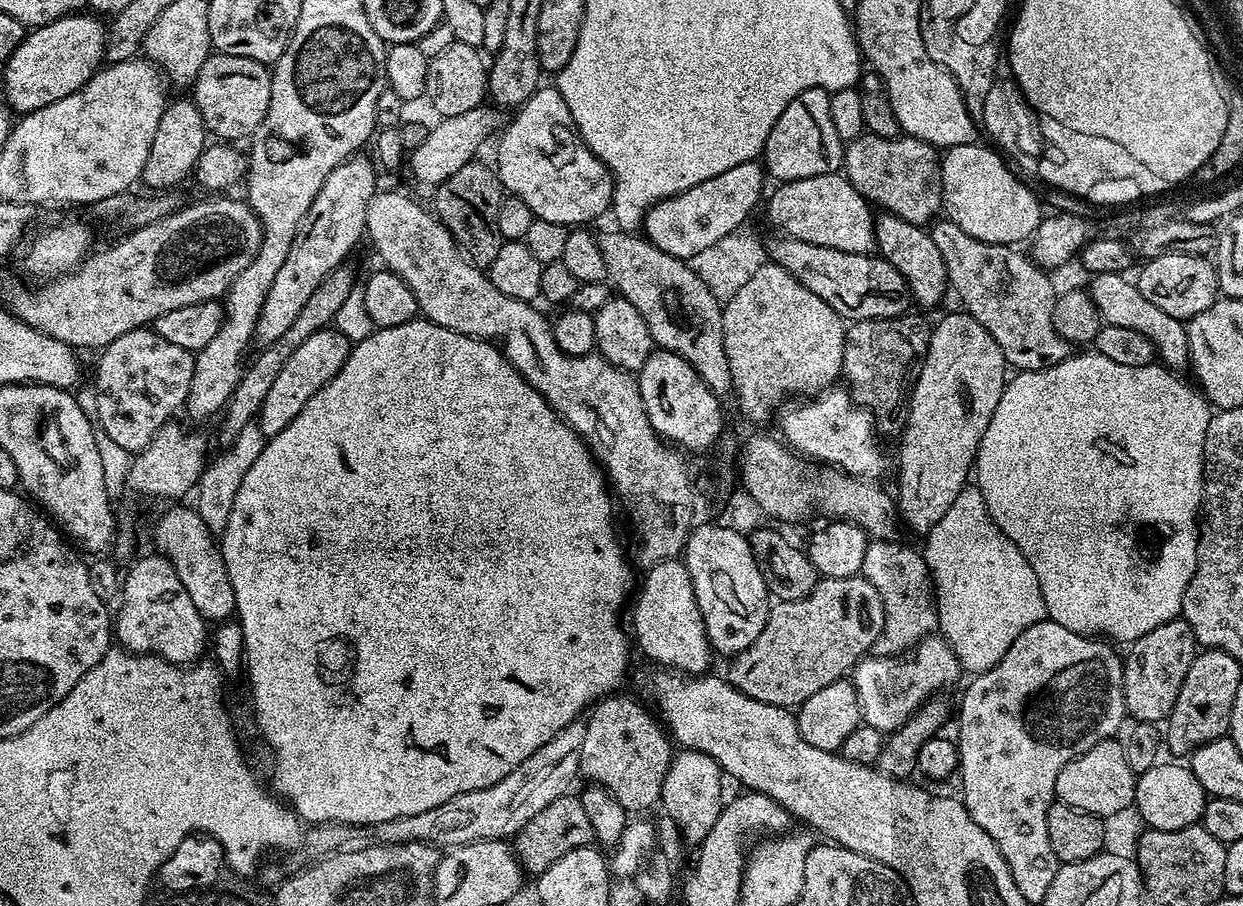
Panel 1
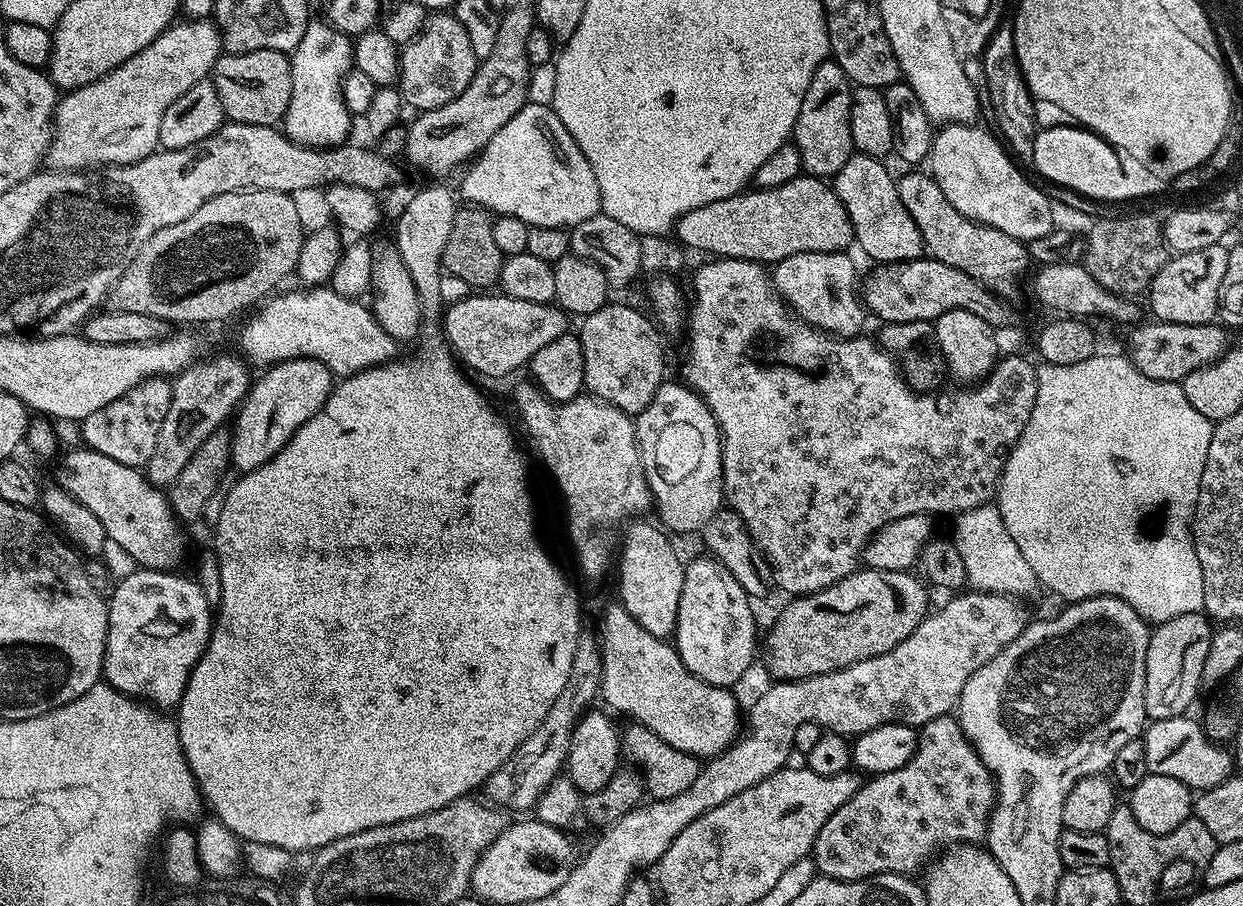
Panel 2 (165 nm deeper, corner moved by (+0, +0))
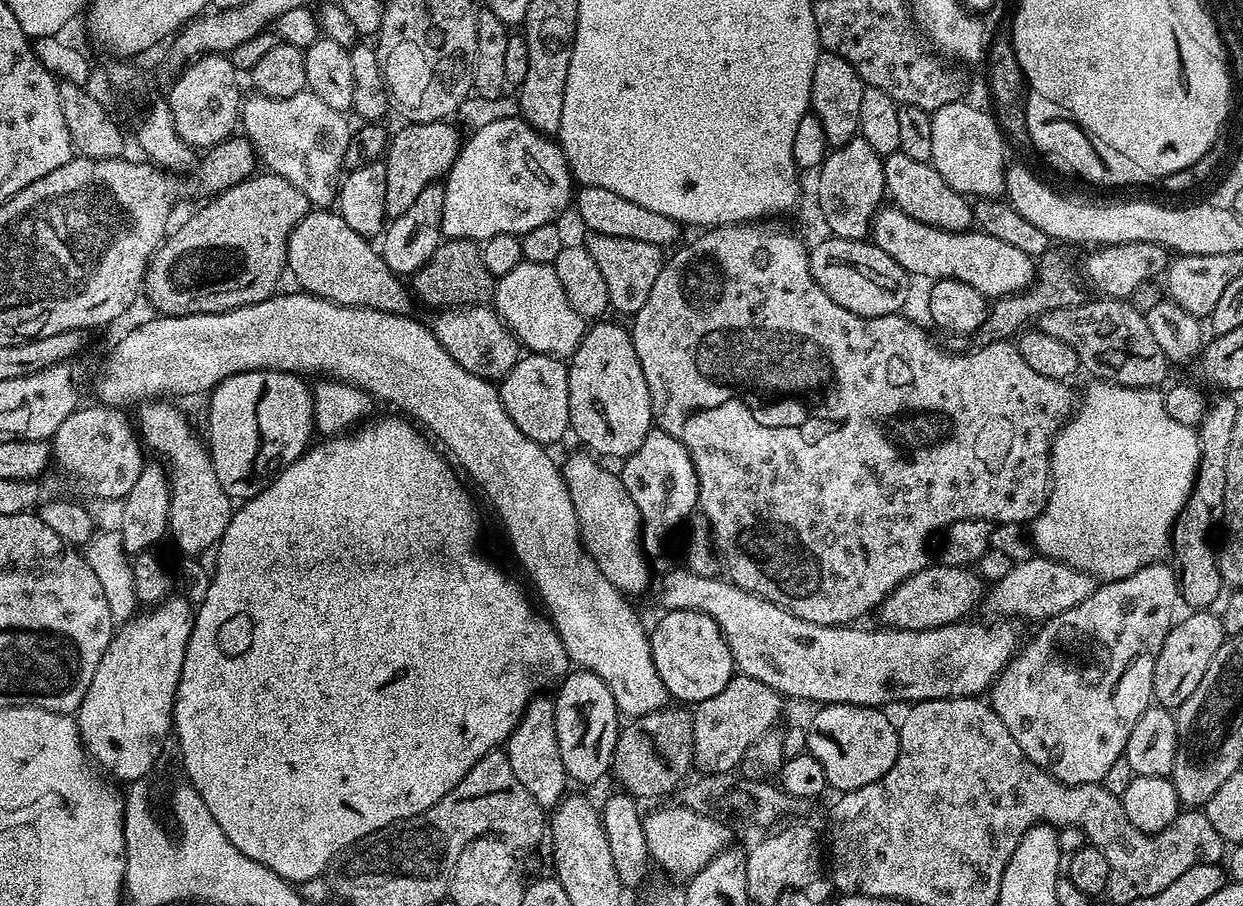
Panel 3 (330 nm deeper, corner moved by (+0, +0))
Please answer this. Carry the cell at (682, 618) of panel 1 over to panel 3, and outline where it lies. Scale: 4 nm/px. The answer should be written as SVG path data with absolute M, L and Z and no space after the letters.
M580 452L574 453L562 464L564 481L570 490L570 502L574 502L574 514L578 518L580 540L590 558L594 558L598 570L610 578L613 586L629 597L636 596L646 591L652 580L652 572L648 569L650 560L641 543L638 507L634 506L629 491L615 471L612 473L600 465L603 463L599 459Z

